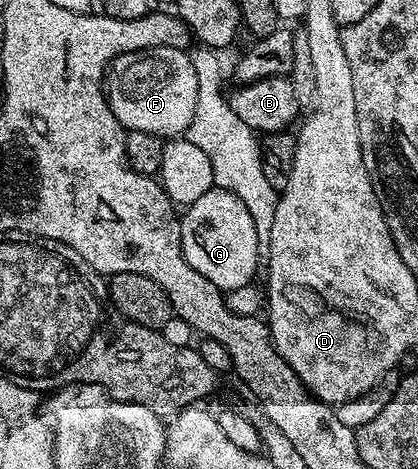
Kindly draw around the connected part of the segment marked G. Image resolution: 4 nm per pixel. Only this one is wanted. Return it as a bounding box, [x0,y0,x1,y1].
[180,186,262,293]

